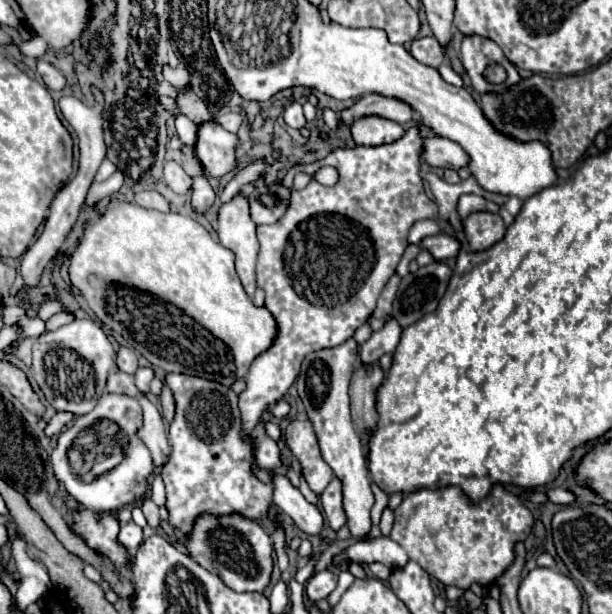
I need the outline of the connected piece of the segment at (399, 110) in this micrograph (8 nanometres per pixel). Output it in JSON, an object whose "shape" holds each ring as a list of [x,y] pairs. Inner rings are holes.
{"shape":[[[376,93],[364,95],[356,105],[344,109],[340,115],[342,115],[342,123],[352,123],[356,117],[364,117],[364,115],[380,115],[400,125],[414,119],[414,111],[412,107],[408,107],[408,103],[386,95],[376,95]]]}

